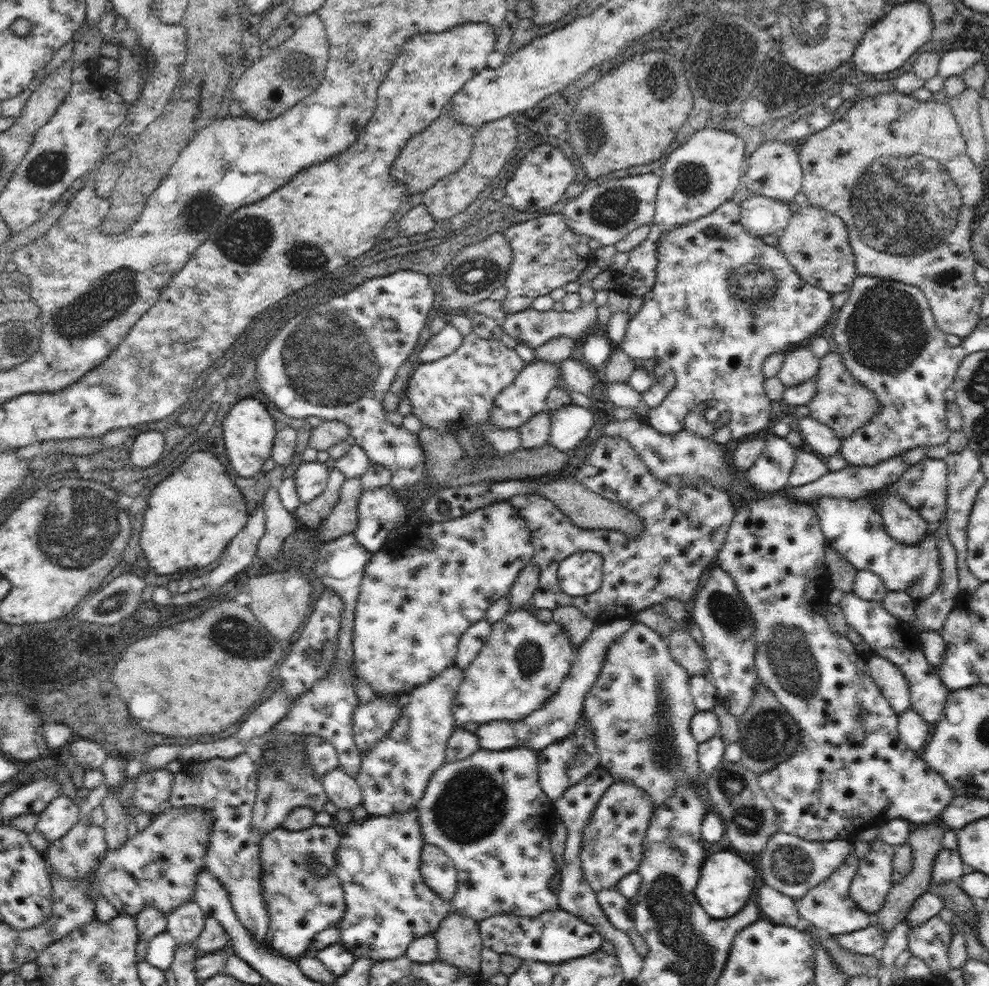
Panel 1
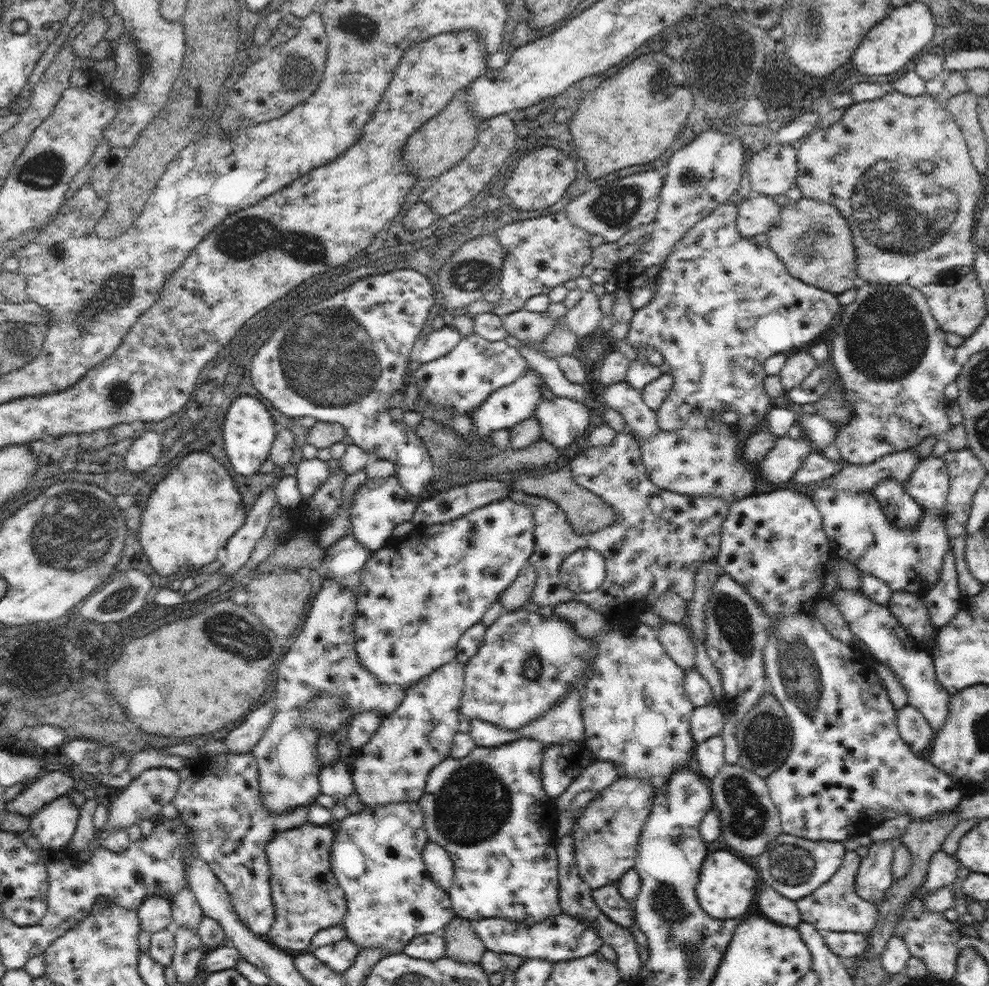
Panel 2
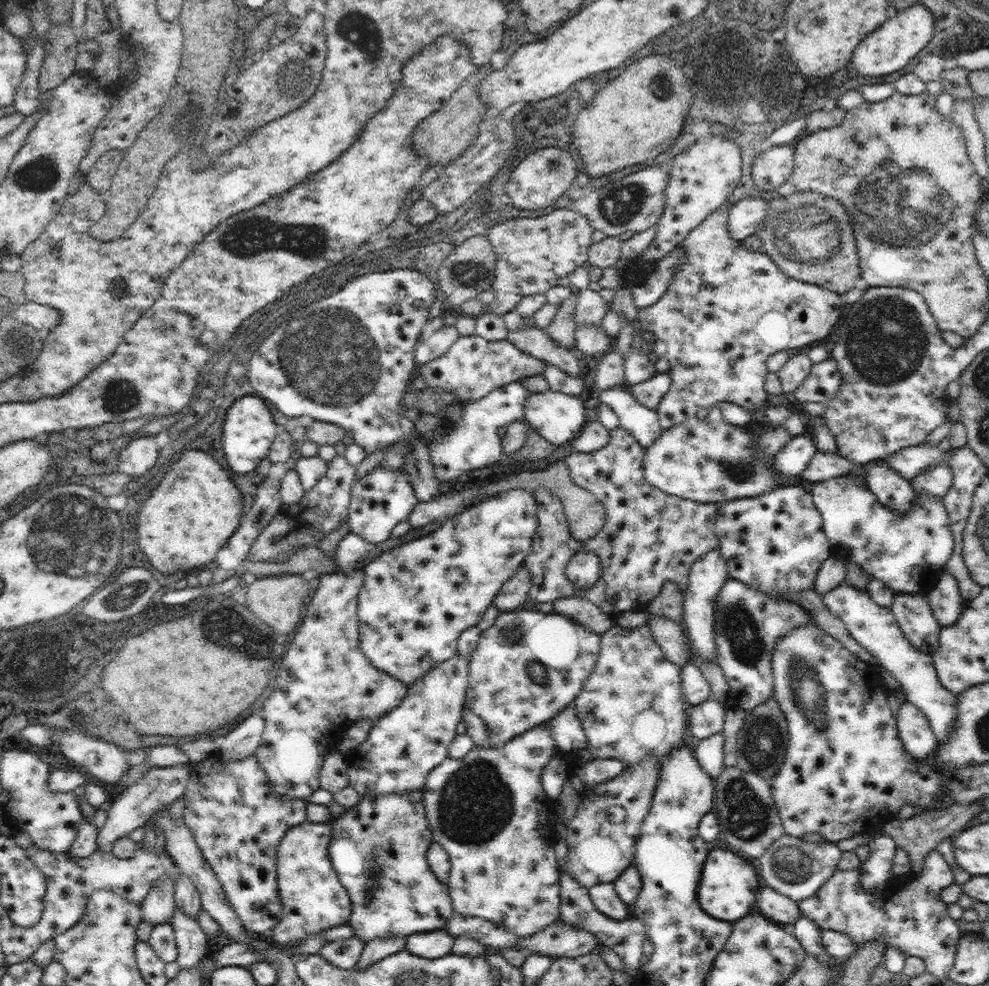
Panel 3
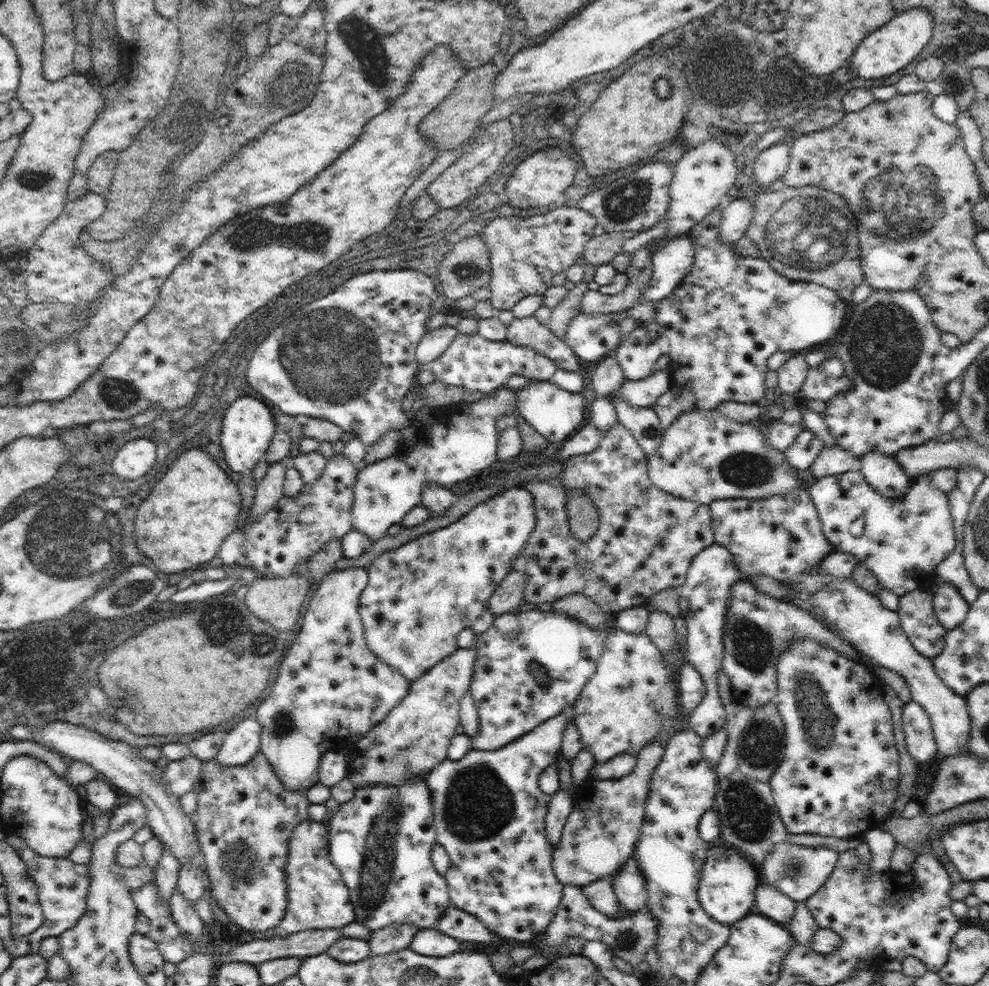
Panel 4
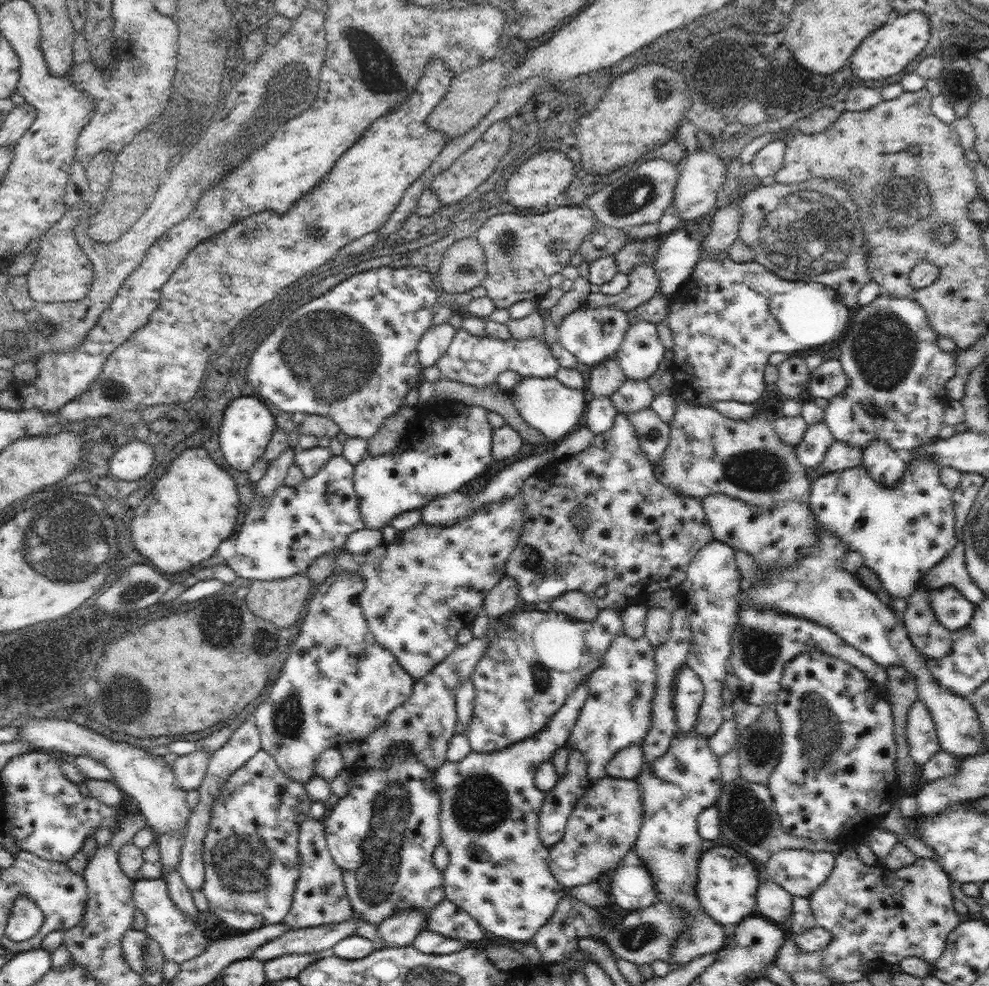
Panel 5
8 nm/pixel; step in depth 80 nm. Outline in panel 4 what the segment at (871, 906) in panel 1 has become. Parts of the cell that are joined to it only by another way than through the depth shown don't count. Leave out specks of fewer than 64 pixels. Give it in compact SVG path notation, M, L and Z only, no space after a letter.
M872 829L862 834L870 848L872 860L869 863L871 872L884 873L891 866L894 847L897 845L894 836L880 829Z

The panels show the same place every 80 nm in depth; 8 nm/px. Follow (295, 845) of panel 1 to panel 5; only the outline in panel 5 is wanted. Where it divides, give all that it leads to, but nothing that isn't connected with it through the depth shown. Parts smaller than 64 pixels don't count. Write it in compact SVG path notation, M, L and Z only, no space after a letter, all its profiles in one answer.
M308 818L301 822L298 837L299 877L293 892L289 913L281 920L289 928L322 926L331 922L344 922L353 915L346 892L342 869L334 862L327 847L323 818Z

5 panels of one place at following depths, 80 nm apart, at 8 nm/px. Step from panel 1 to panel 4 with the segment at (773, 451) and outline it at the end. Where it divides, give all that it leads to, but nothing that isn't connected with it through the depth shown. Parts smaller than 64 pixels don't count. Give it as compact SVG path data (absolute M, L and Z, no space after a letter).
M804 428L794 439L793 444L783 453L785 454L785 459L793 468L796 470L808 470L823 448L824 443L820 441L820 437Z

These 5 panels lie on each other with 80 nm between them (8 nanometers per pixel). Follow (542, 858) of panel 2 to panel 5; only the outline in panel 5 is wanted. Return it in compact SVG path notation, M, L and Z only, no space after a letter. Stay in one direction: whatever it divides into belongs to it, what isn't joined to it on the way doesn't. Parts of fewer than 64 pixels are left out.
M583 680L549 724L524 742L491 753L472 751L460 762L447 760L434 771L437 789L441 791L441 843L449 852L449 865L442 872L446 899L464 909L492 935L510 940L531 940L552 918L557 904L565 896L566 888L553 877L549 867L550 849L544 846L539 835L538 812L545 793L536 786L535 774L538 766L551 760L555 751L568 743L588 693L587 680Z

